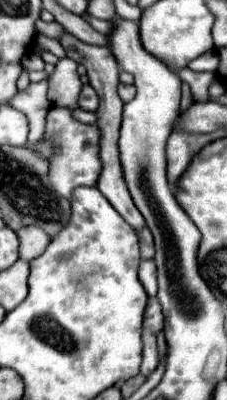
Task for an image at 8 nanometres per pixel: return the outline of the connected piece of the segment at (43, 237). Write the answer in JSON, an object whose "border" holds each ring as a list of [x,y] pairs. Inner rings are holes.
{"border":[[[35,225],[21,227],[17,231],[17,237],[19,237],[19,257],[25,259],[25,261],[39,257],[47,249],[47,243],[51,241],[51,237]]]}

